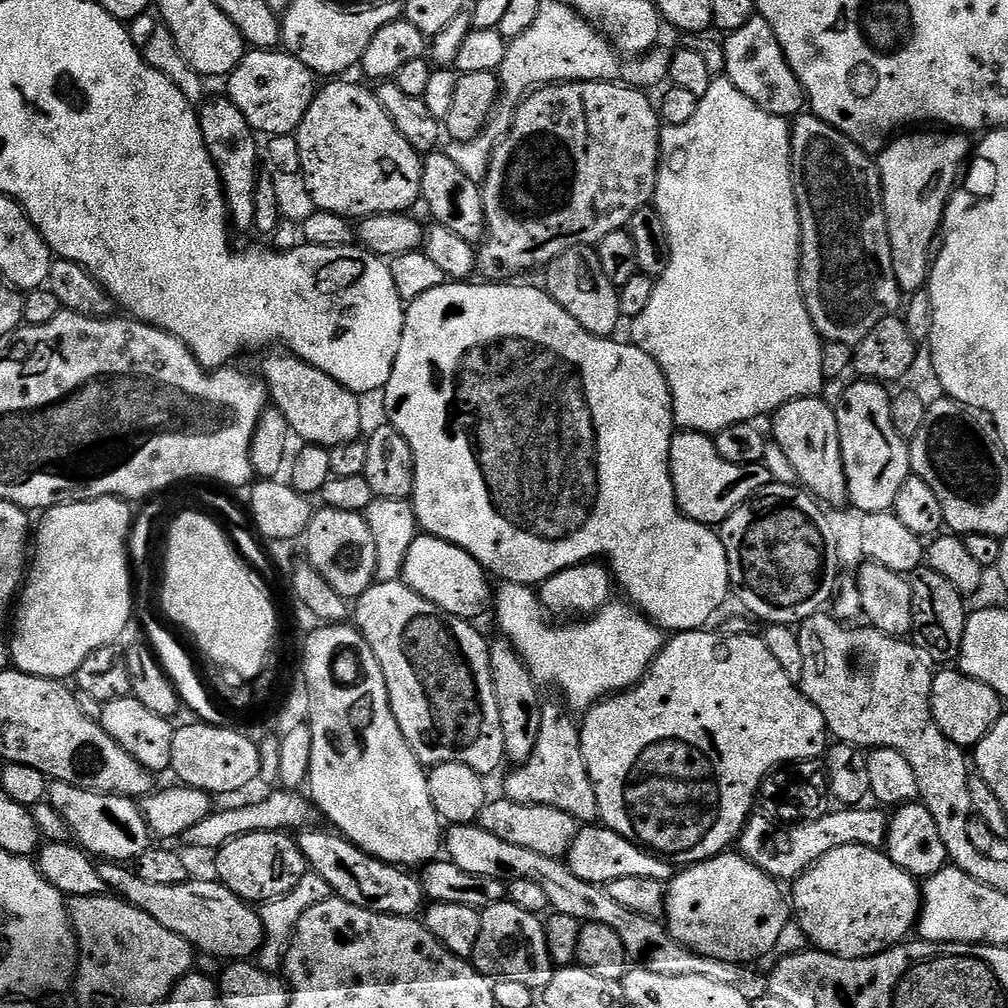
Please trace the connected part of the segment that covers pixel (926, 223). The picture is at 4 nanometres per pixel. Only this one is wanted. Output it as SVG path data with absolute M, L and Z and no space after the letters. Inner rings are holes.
M944 130L913 132L916 132L913 136L897 135L878 153L880 189L888 219L894 278L898 278L898 286L904 294L925 291L934 259L932 243L935 240L937 243L948 200L956 191L962 169L970 156L967 135L949 134Z

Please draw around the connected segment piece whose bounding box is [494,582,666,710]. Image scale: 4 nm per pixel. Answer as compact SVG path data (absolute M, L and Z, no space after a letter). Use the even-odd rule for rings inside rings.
M504 582L499 587L500 589L497 587L494 592L499 635L510 641L514 650L518 650L520 659L524 661L537 682L543 682L545 685L553 684L554 687L560 688L561 694L568 699L569 709L587 710L601 700L623 692L625 688L633 688L647 674L649 666L656 661L656 656L666 643L665 633L631 603L609 602L591 618L581 619L579 621L581 624L568 625L570 624L568 622L551 624L552 620L546 615L539 595L529 585Z

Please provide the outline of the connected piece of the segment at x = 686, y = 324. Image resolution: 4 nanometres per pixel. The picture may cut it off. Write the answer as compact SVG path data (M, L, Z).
M727 78L719 81L718 92L719 88L720 100L712 100L713 98L701 99L698 110L694 110L694 118L690 118L690 122L686 122L682 126L670 124L661 127L660 169L658 170L654 207L659 212L662 222L666 222L666 234L670 242L670 258L668 259L666 270L656 280L654 298L650 298L650 306L646 306L646 310L642 310L642 314L638 314L631 321L632 336L630 336L631 343L641 348L646 354L650 354L650 358L654 358L654 362L658 362L658 366L664 371L664 376L668 379L668 389L672 391L672 419L675 427L685 432L702 432L705 434L721 432L722 430L726 430L726 426L759 421L759 416L765 415L764 417L767 417L769 414L775 412L777 408L780 408L791 400L801 400L807 396L819 397L823 393L820 391L823 390L824 384L826 385L826 377L822 374L822 350L824 349L824 344L822 343L820 333L816 331L810 314L806 310L804 296L800 292L800 215L798 214L796 195L794 194L794 182L792 181L792 130L789 121L783 116L770 114L766 110L762 110L754 102L750 102L750 98L746 98L746 94L742 94L742 90L738 90L738 86L731 84Z

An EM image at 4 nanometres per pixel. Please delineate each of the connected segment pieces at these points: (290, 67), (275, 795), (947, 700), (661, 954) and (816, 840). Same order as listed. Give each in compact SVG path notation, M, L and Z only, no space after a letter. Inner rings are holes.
M284 50L249 51L227 78L226 96L242 112L253 132L265 132L268 138L293 135L318 91L314 73Z
M279 790L272 792L265 800L256 800L253 804L240 804L237 808L214 810L198 826L190 826L186 844L190 847L212 847L217 850L226 842L251 832L283 832L285 830L303 830L313 823L314 805L300 790Z
M959 670L953 672L937 671L932 677L932 713L934 722L960 748L971 749L979 744L982 738L997 722L1002 715L1002 701L1000 695L989 684L978 682L974 678L964 675Z
M479 823L451 825L446 832L446 856L469 874L486 874L486 878L498 878L505 882L518 878L530 878L530 882L538 882L538 886L546 890L546 898L553 913L566 914L584 924L610 926L610 930L622 938L622 946L626 946L629 957L641 968L675 976L696 973L702 978L714 978L723 984L741 983L741 969L737 965L703 956L678 942L661 921L642 918L642 914L634 914L634 910L626 910L626 906L614 902L607 887L582 882L582 878L578 878L578 874L574 874L563 859L546 858L546 854L526 850L526 846L502 842L502 838L490 834L490 830L480 827Z
M844 806L835 812L829 810L817 820L788 822L781 826L777 821L763 815L753 814L740 832L738 841L739 855L746 857L751 864L757 864L768 876L777 881L795 881L812 864L817 864L822 857L830 854L838 846L861 844L867 848L885 847L888 839L887 815L883 816L876 806Z

